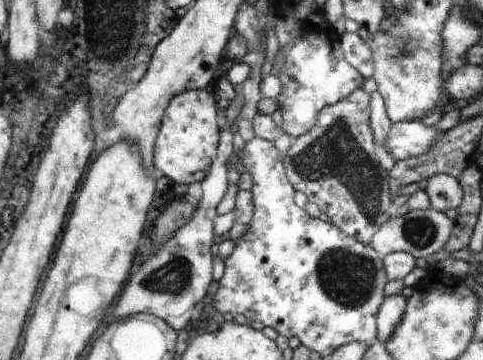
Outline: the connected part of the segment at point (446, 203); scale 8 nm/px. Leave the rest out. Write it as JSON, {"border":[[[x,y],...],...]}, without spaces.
{"border":[[[434,174],[427,180],[425,192],[430,198],[430,206],[439,212],[456,209],[462,201],[463,190],[457,178],[448,174]]]}

